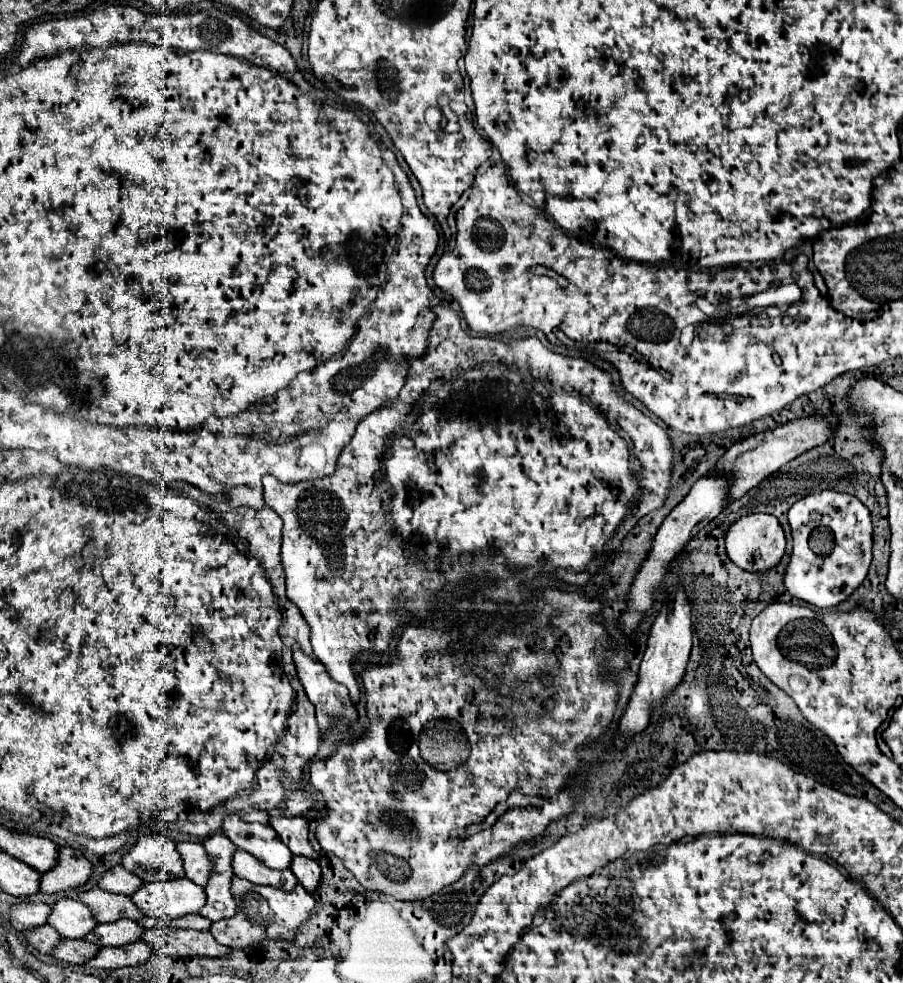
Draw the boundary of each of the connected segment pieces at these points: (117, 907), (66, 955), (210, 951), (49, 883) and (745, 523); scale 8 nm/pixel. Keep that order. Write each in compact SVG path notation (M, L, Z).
M97 886L81 892L79 900L95 914L97 922L117 922L121 918L139 920L143 916L143 914L139 914L137 906L131 902L129 896L105 892Z
M63 938L59 946L55 946L55 952L51 952L57 960L63 960L67 964L85 964L99 952L99 946L87 940L73 940Z
M149 928L141 934L141 940L147 942L155 956L165 958L185 958L185 956L225 956L231 952L229 946L215 942L211 932L197 930L179 930L179 928Z
M67 846L59 848L57 866L53 866L53 870L49 870L41 876L39 890L45 894L53 894L59 890L81 886L91 876L91 870L93 870L93 866L81 854L81 850L67 848Z
M749 514L741 516L731 524L725 532L725 550L733 564L737 564L743 570L749 572L763 572L771 566L779 564L783 552L785 552L785 536L779 520L771 514Z

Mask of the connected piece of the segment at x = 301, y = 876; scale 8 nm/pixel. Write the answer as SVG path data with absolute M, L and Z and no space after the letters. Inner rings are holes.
M295 856L291 860L291 870L297 876L297 880L305 886L307 892L315 892L315 888L319 886L319 878L321 878L321 868L315 860Z

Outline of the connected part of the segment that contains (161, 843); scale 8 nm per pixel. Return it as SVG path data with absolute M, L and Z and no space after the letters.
M141 836L137 844L123 854L121 864L143 882L185 876L183 860L175 850L175 842L161 836Z

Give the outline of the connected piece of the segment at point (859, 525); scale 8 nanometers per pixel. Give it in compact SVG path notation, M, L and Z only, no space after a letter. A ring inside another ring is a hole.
M823 490L797 500L789 508L793 554L787 564L785 590L817 608L833 608L853 594L871 564L871 516L851 494ZM815 542L815 550L809 546Z

